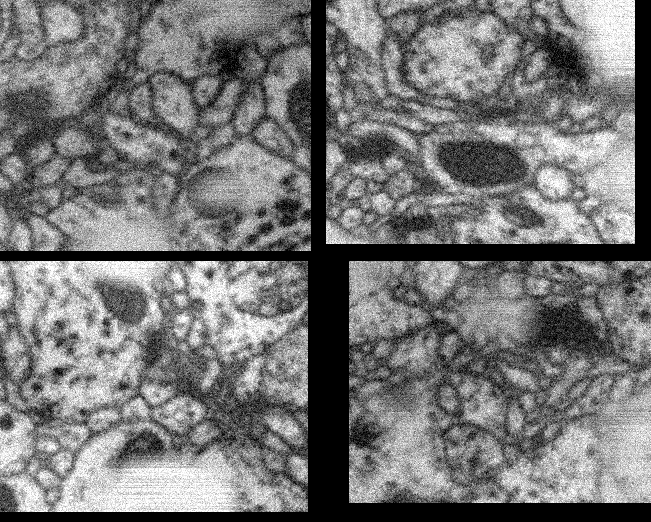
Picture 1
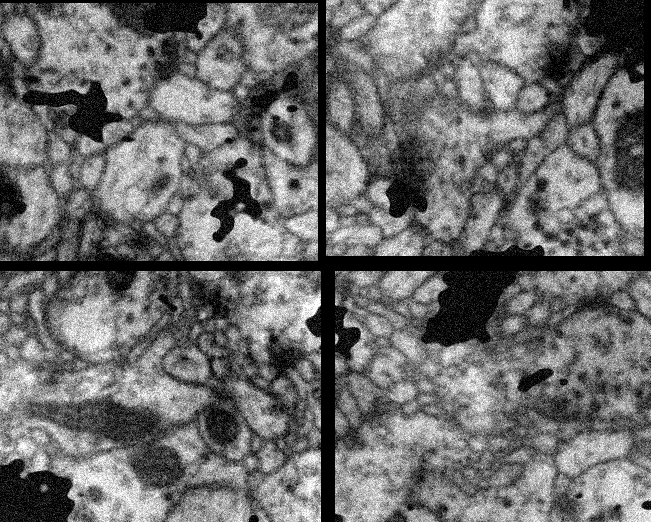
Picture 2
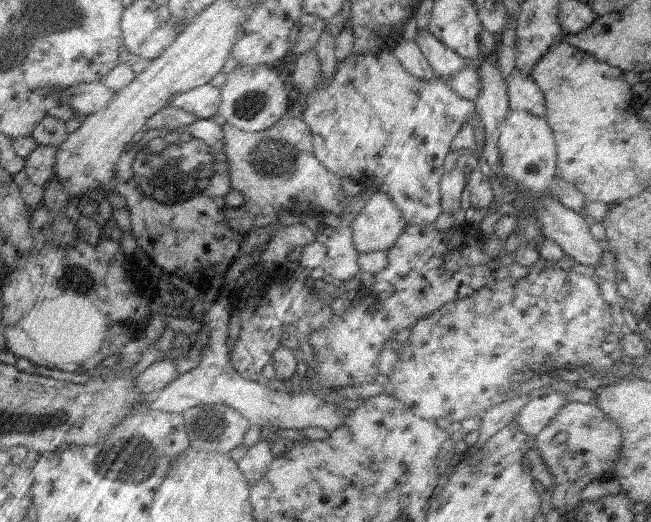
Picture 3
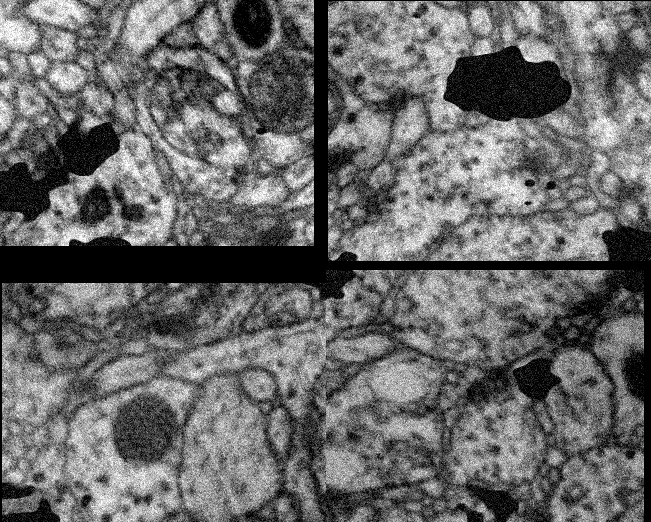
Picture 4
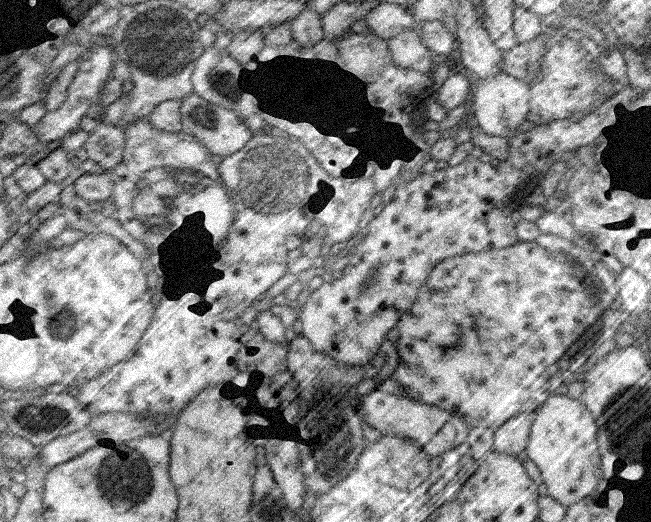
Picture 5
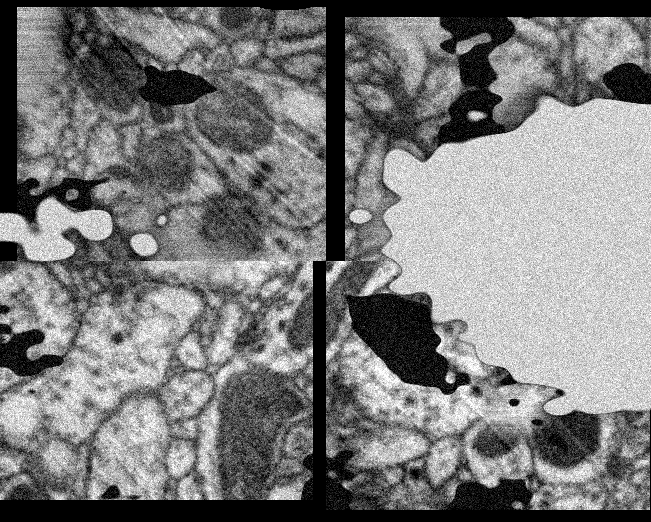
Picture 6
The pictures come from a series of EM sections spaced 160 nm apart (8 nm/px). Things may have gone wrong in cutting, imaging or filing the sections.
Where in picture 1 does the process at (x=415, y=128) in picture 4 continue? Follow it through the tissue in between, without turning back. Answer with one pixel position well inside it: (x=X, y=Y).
(x=439, y=269)

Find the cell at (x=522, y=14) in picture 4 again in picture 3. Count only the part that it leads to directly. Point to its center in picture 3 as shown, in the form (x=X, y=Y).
(x=524, y=95)

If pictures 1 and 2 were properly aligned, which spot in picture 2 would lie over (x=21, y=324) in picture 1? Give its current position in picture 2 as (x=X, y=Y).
(x=41, y=33)

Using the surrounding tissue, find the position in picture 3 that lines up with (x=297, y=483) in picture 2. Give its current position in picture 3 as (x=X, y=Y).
(x=282, y=474)

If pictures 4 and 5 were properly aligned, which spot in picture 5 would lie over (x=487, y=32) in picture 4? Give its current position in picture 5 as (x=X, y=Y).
(x=462, y=92)

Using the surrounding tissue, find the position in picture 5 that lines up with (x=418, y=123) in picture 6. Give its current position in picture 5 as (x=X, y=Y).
(x=461, y=64)

